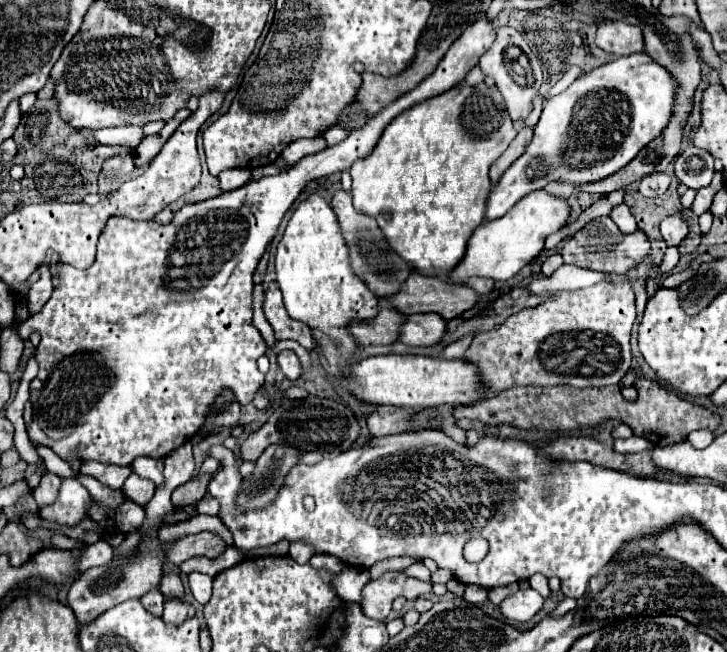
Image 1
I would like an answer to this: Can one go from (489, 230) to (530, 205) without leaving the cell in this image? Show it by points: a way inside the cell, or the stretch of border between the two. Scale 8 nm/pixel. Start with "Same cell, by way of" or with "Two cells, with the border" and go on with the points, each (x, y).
Same cell, by way of (515, 229)

